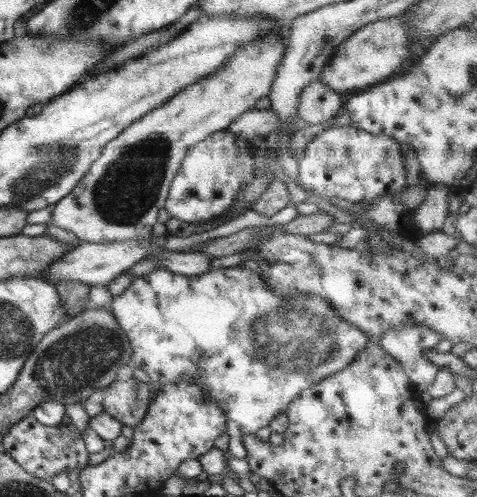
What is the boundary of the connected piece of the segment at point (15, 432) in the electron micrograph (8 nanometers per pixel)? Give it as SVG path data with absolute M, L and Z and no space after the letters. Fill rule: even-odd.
M31 414L13 424L1 443L6 454L16 460L28 474L40 480L51 481L58 472L68 472L72 475L72 470L83 469L88 465L89 452L81 433L69 430L68 425L64 423L46 426Z

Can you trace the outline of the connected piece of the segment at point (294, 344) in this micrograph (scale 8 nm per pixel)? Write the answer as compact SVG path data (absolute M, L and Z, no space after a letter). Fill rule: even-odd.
M241 268L214 269L198 276L176 275L168 270L155 270L155 272L146 272L145 275L138 276L126 288L124 293L113 298L108 308L111 310L113 318L123 330L132 347L131 365L140 368L149 376L151 383L161 385L168 382L179 382L181 378L193 378L197 384L201 384L205 390L209 391L209 396L224 409L226 413L226 434L229 436L228 455L236 458L246 459L246 447L242 438L248 434L255 434L260 428L269 425L276 415L286 411L288 405L292 403L300 392L317 384L320 380L325 380L328 376L344 369L348 364L356 359L356 355L364 350L364 347L370 343L370 338L364 335L358 328L344 321L320 296L301 295L294 299L286 301L279 296L273 289L270 289L254 272Z

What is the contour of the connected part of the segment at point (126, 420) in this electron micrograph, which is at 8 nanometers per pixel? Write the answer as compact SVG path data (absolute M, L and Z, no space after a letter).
M132 375L108 385L102 400L104 411L123 425L135 428L148 412L151 391L145 382Z

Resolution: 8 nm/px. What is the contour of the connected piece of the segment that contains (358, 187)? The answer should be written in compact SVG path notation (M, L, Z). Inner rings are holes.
M352 125L326 129L316 135L304 150L304 158L298 164L298 182L312 194L318 194L324 200L343 198L350 202L370 202L384 194L398 194L406 184L406 170L402 159L400 144L391 136L372 134Z

